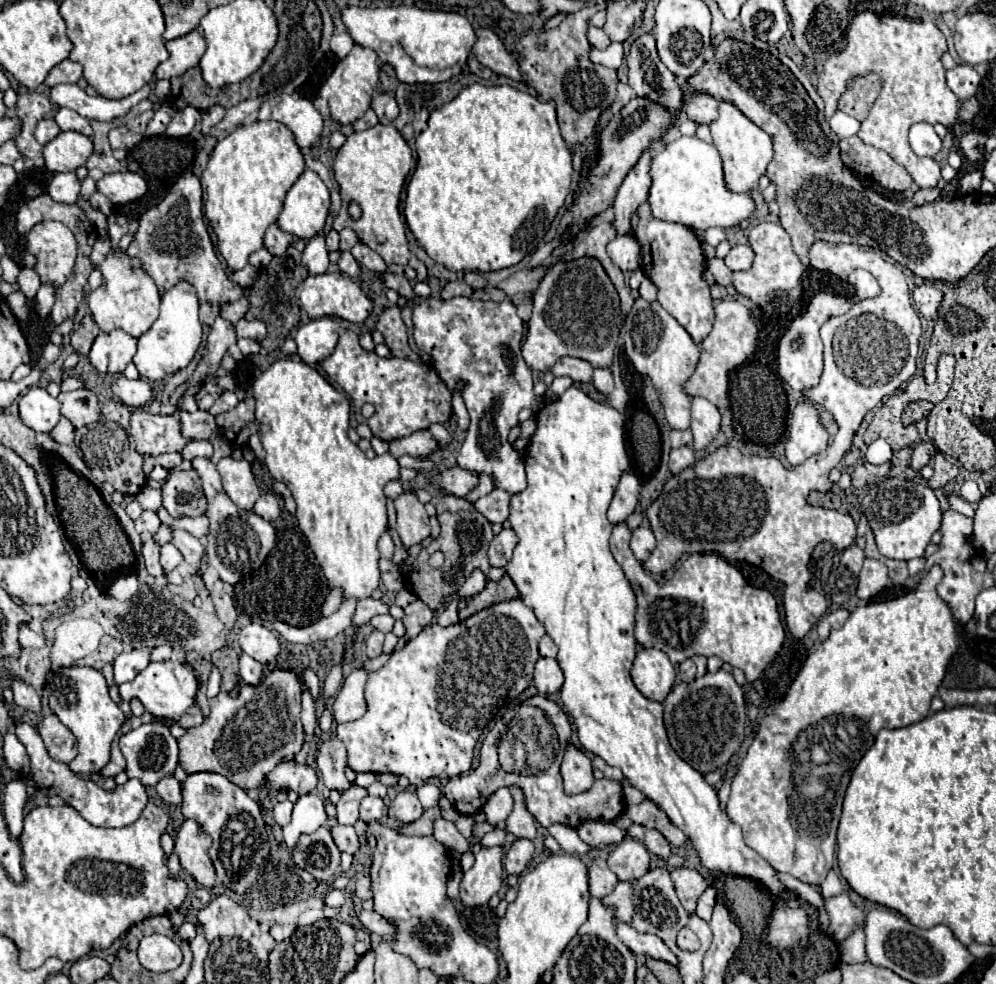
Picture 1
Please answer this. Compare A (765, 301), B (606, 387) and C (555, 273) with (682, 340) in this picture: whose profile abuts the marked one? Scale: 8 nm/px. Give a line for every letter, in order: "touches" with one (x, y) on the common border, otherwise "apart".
A: apart
B: apart
C: touches (622, 324)

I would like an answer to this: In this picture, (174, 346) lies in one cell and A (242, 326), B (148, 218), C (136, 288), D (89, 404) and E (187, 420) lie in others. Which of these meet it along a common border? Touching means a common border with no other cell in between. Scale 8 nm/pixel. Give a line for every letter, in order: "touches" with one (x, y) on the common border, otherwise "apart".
A: apart
B: touches (190, 284)
C: touches (155, 320)
D: apart
E: apart

